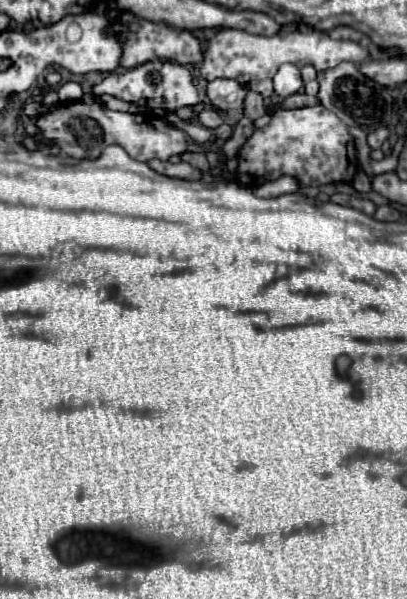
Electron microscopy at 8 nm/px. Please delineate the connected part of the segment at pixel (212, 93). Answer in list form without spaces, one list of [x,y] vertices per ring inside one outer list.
[[[215,79],[207,83],[207,97],[209,101],[223,111],[241,109],[245,99],[245,89],[233,79]]]

